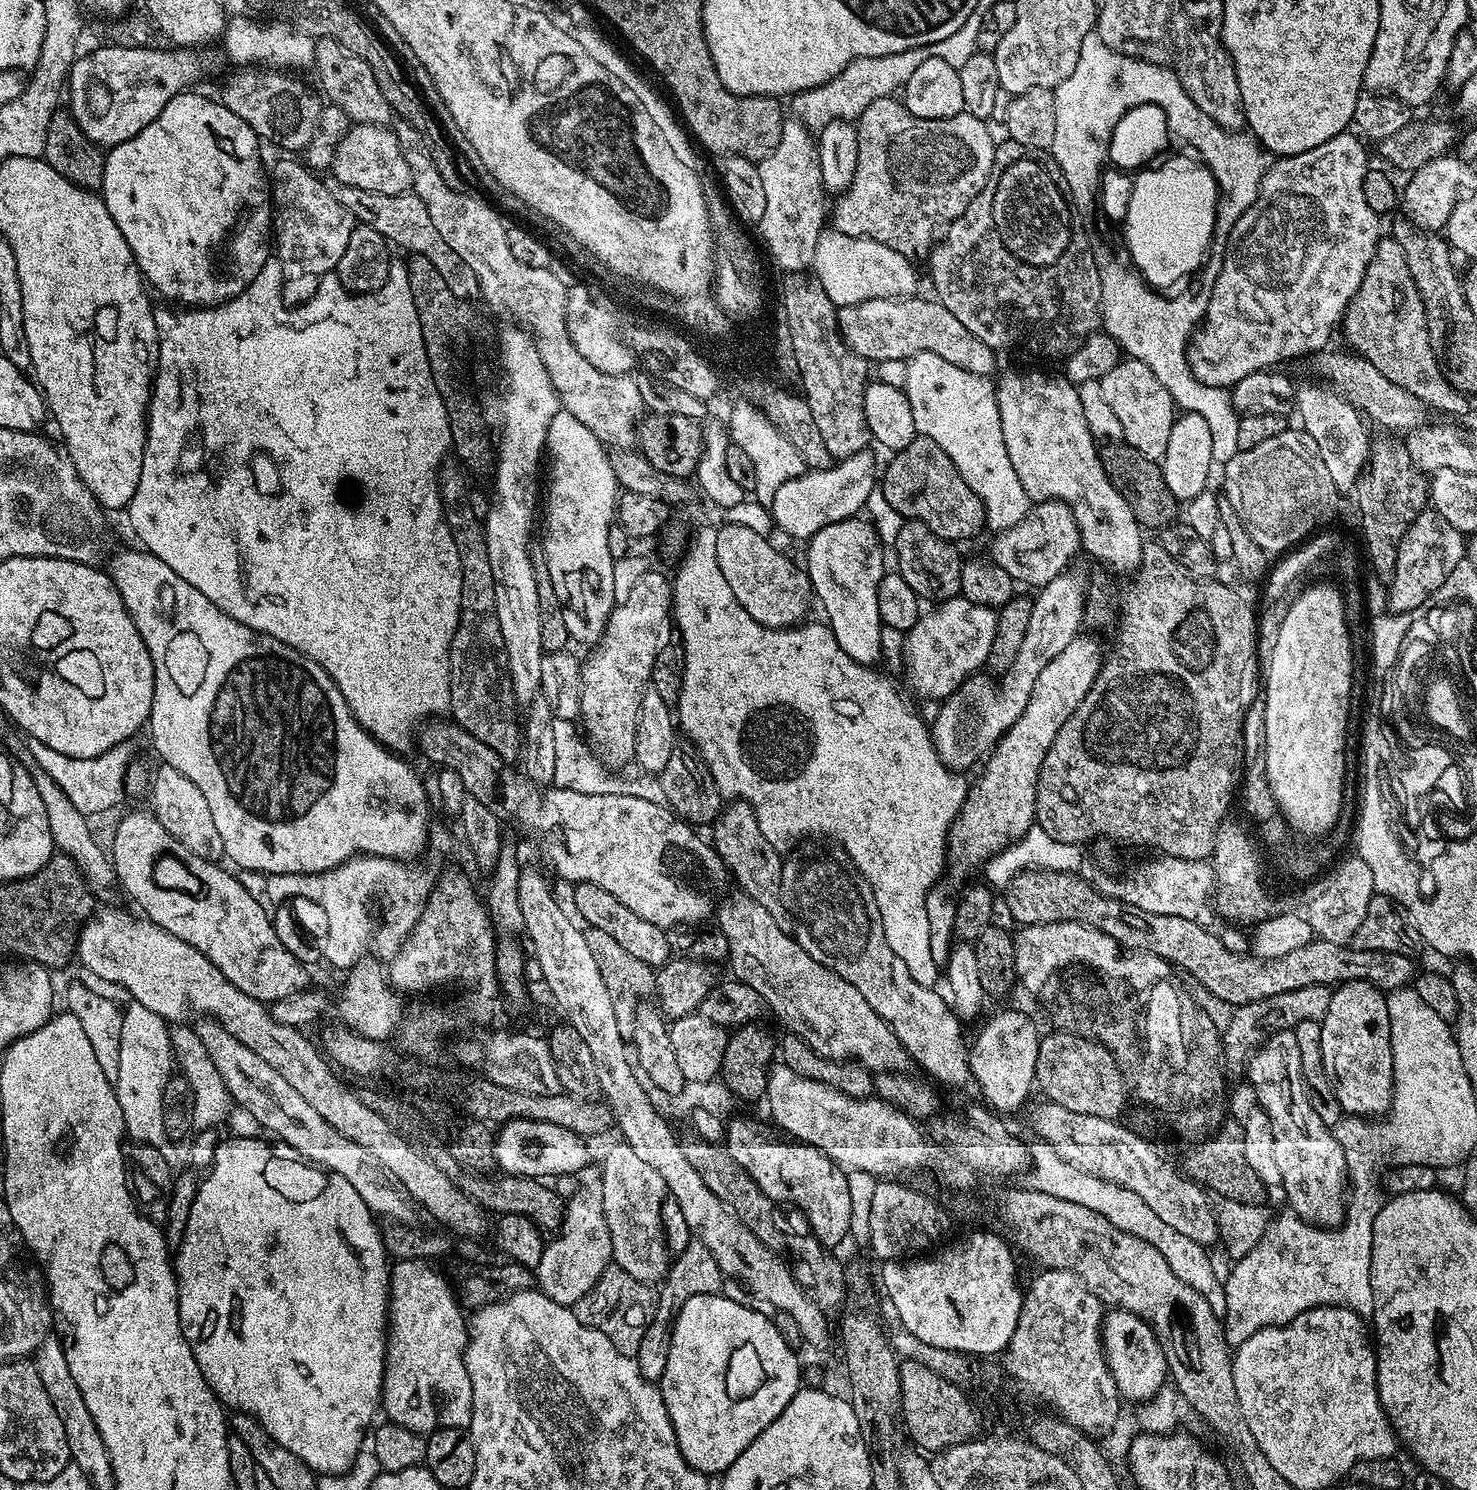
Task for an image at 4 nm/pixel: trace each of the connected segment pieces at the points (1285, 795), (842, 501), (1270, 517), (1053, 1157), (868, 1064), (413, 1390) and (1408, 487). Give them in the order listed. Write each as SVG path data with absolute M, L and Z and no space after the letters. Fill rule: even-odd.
M1316 584L1313 588L1308 588L1304 593L1301 594L1300 597L1297 598L1296 601L1293 602L1292 605L1289 606L1288 609L1284 612L1284 617L1280 620L1280 629L1276 632L1276 641L1272 644L1272 653L1269 654L1268 660L1266 656L1266 675L1262 680L1262 695L1264 701L1266 702L1266 710L1264 713L1266 714L1266 778L1270 782L1270 790L1274 790L1274 798L1278 802L1278 806L1280 807L1280 812L1282 815L1288 819L1289 829L1293 833L1299 834L1301 832L1304 836L1320 836L1316 838L1324 838L1324 836L1329 831L1330 833L1335 829L1336 819L1338 818L1338 814L1342 810L1342 806L1345 804L1344 802L1344 750L1346 748L1346 738L1348 737L1348 731L1346 730L1346 722L1348 721L1348 711L1350 710L1350 706L1354 703L1352 699L1352 670L1354 667L1354 653L1352 650L1352 637L1348 635L1348 623L1346 622L1346 618L1344 617L1344 597L1342 595L1341 589L1339 587L1333 586L1331 588L1328 584Z
M864 449L824 469L807 469L803 474L784 482L770 505L777 526L790 536L808 540L826 525L855 517L865 509L868 495L878 484L876 458L871 449Z
M1289 430L1278 434L1278 438L1270 438L1267 442L1262 442L1258 446L1254 446L1250 450L1240 450L1234 454L1234 458L1230 458L1228 464L1223 465L1224 472L1224 492L1223 499L1230 502L1230 506L1234 506L1234 514L1238 514L1238 518L1247 528L1250 538L1254 538L1254 542L1258 542L1258 546L1262 546L1262 550L1269 554L1283 554L1289 550L1295 549L1304 543L1309 536L1321 531L1336 516L1336 507L1340 504L1341 489L1334 482L1334 478L1330 478L1330 470L1326 470L1326 462L1322 462L1322 454L1318 454L1318 446L1314 442L1314 438L1310 438L1308 433L1303 430Z
M1043 1142L1031 1145L1030 1168L1031 1171L1027 1173L1027 1187L1042 1194L1054 1194L1054 1198L1066 1198L1066 1202L1078 1202L1078 1206L1086 1206L1086 1210L1102 1214L1102 1218L1118 1226L1118 1230L1150 1242L1150 1246L1154 1246L1158 1254L1162 1254L1162 1258L1170 1262L1170 1270L1174 1270L1174 1274L1178 1274L1178 1278L1182 1278L1186 1286L1192 1286L1198 1294L1202 1294L1202 1298L1210 1302L1210 1310L1214 1310L1216 1316L1223 1317L1226 1310L1224 1281L1221 1273L1216 1273L1216 1268L1208 1257L1209 1249L1198 1242L1190 1242L1190 1238L1178 1234L1178 1230L1174 1230L1173 1227L1166 1226L1166 1222L1162 1222L1162 1218L1158 1218L1158 1214L1154 1214L1154 1210L1150 1210L1150 1206L1146 1206L1146 1202L1142 1202L1142 1198L1134 1194L1134 1190L1126 1190L1121 1184L1111 1184L1094 1174L1078 1170Z
M739 890L733 892L714 912L715 923L726 934L731 975L749 984L761 1001L772 1007L773 1014L788 1027L791 1035L801 1036L827 1060L855 1060L873 1073L908 1072L907 1050L901 1048L888 1023L870 1010L870 1002L850 982L810 958L795 935L788 933L787 936L776 925L770 909Z
M398 1260L391 1265L388 1278L388 1353L384 1359L384 1394L382 1412L391 1423L406 1426L406 1430L414 1430L421 1434L431 1434L437 1428L467 1429L472 1417L472 1391L470 1390L470 1374L466 1374L464 1347L468 1345L468 1320L457 1293L448 1285L448 1280L427 1260Z
M1373 439L1368 453L1368 467L1360 474L1360 528L1364 531L1366 560L1380 576L1391 577L1396 571L1398 546L1406 530L1430 504L1430 480L1410 458L1403 443ZM1368 547L1368 552L1367 548Z

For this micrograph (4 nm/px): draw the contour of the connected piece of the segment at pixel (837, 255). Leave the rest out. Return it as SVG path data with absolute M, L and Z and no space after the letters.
M830 228L820 233L811 271L822 284L832 304L841 307L857 305L874 298L904 299L917 293L918 280L913 261L873 239L842 234Z

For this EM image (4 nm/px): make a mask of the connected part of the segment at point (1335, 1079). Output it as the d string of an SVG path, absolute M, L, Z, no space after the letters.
M1350 980L1345 984L1335 985L1330 998L1330 1010L1326 1010L1326 1018L1320 1021L1322 1026L1322 1066L1326 1066L1326 1078L1330 1078L1334 1094L1348 1116L1364 1118L1380 1118L1392 1106L1392 1087L1394 1086L1394 1062L1392 1061L1392 1035L1390 1034L1390 1010L1388 1009L1387 995L1381 989L1375 988L1368 980Z

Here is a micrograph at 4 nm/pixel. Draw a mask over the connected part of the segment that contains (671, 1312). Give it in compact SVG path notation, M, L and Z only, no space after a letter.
M692 1238L684 1250L671 1261L671 1267L664 1276L658 1288L658 1299L656 1301L656 1316L650 1322L646 1334L642 1338L642 1346L638 1346L634 1357L638 1370L642 1370L642 1376L647 1380L658 1382L666 1371L666 1354L668 1343L672 1337L672 1323L676 1315L686 1306L689 1298L694 1294L710 1294L720 1292L722 1288L722 1273L718 1262L714 1260L714 1254L702 1246L702 1242Z

